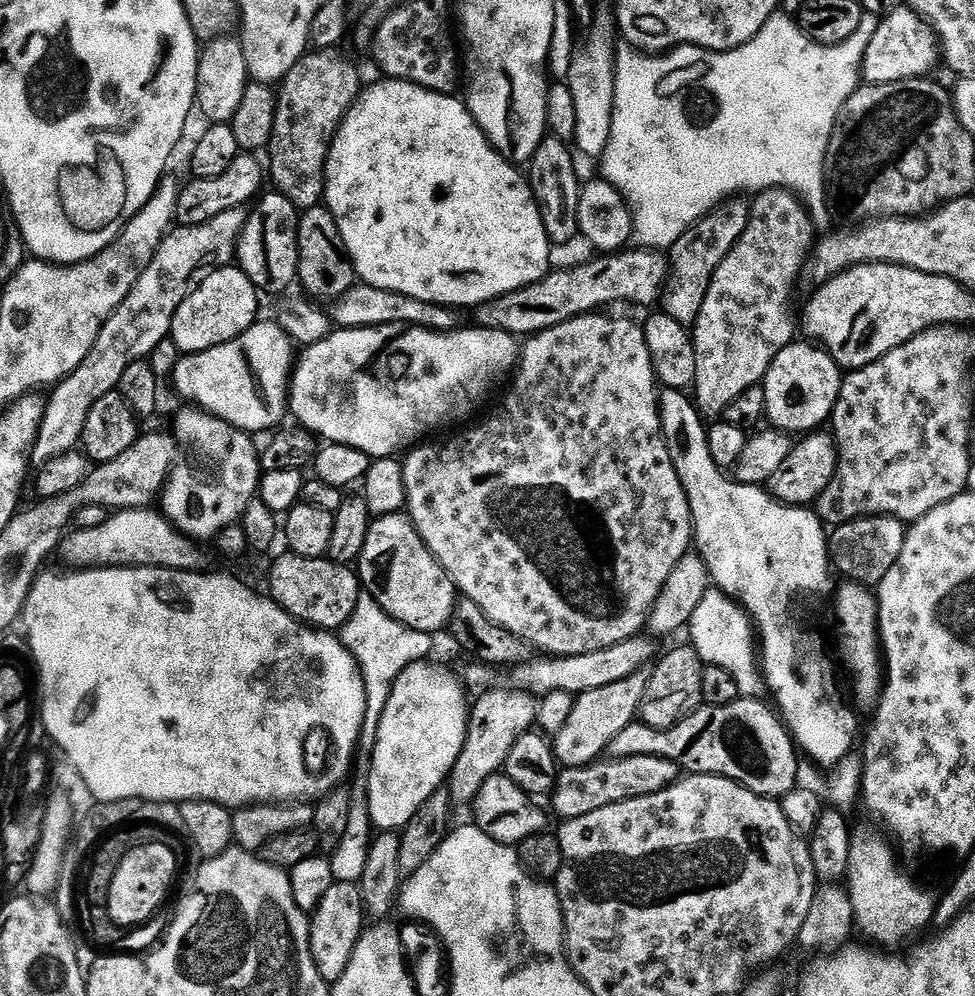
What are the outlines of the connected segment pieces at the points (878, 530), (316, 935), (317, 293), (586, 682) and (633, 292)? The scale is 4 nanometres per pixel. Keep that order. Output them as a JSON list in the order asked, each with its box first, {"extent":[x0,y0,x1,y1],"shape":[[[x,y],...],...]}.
[{"extent":[828,516,905,586],"shape":[[[859,516],[857,520],[835,525],[828,541],[831,567],[835,571],[837,568],[845,581],[865,586],[879,585],[880,580],[890,572],[890,566],[898,560],[905,535],[905,523],[893,516]]]},{"extent":[308,883,366,980],"shape":[[[332,883],[311,913],[308,945],[312,951],[314,966],[318,966],[318,974],[322,974],[324,980],[340,980],[354,954],[354,946],[360,940],[360,933],[366,926],[365,916],[360,890],[355,883]]]},{"extent":[297,207,357,302],"shape":[[[327,207],[305,208],[300,212],[297,277],[299,287],[304,287],[309,293],[304,292],[316,302],[331,302],[342,298],[342,294],[346,294],[346,290],[357,283],[356,270],[344,248],[338,224],[334,222]]]},{"extent":[506,634,657,698],"shape":[[[638,634],[629,640],[623,640],[610,646],[606,650],[598,650],[590,654],[536,658],[540,660],[529,658],[519,664],[513,664],[507,669],[508,680],[506,680],[506,684],[507,687],[518,692],[531,692],[537,698],[544,697],[552,691],[566,691],[571,694],[589,692],[641,671],[645,667],[644,663],[648,659],[651,661],[657,655],[656,644],[655,639]]]},{"extent":[472,249,667,336],"shape":[[[633,249],[602,254],[568,270],[549,271],[538,283],[521,285],[517,291],[477,305],[472,312],[473,323],[484,329],[529,336],[552,329],[572,317],[589,315],[601,309],[598,307],[614,302],[626,300],[640,306],[657,303],[662,296],[664,281],[667,280],[667,257],[655,249]]]}]

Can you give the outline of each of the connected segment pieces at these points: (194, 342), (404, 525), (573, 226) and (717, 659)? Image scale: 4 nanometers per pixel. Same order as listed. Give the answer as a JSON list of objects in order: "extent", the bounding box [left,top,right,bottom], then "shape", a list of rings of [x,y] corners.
[{"extent":[170,266,262,354],"shape":[[[220,266],[208,274],[197,288],[195,285],[189,291],[188,297],[174,314],[170,340],[184,354],[205,352],[238,338],[247,328],[257,323],[258,313],[261,311],[262,300],[258,298],[258,289],[241,268]]]},{"extent":[358,515,458,634],"shape":[[[407,515],[377,516],[368,525],[368,533],[358,557],[358,575],[363,591],[372,596],[406,627],[437,634],[451,625],[458,606],[456,585],[442,570],[434,554],[422,542]]]},{"extent":[526,134,582,246],"shape":[[[549,134],[541,141],[526,168],[526,179],[532,185],[532,196],[536,199],[545,237],[556,246],[566,243],[567,240],[577,239],[578,236],[578,198],[582,180],[576,177],[573,153],[570,148],[568,153],[568,148],[565,141]]]},{"extent":[690,590,762,698],"shape":[[[709,590],[698,602],[690,619],[691,643],[704,664],[717,664],[736,679],[741,693],[756,698],[762,692],[762,672],[758,667],[758,648],[754,643],[754,625],[747,612],[739,604],[728,599],[719,590]]]}]

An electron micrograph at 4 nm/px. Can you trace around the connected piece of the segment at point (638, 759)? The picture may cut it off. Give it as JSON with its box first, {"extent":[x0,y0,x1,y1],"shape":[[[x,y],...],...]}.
{"extent":[550,756,682,821],"shape":[[[621,756],[604,758],[599,762],[587,764],[584,768],[564,768],[557,775],[556,791],[550,797],[550,803],[556,807],[561,821],[582,818],[582,814],[590,814],[594,810],[602,810],[602,806],[617,804],[635,796],[654,794],[681,779],[682,768],[675,760],[667,760],[661,756]]]}

